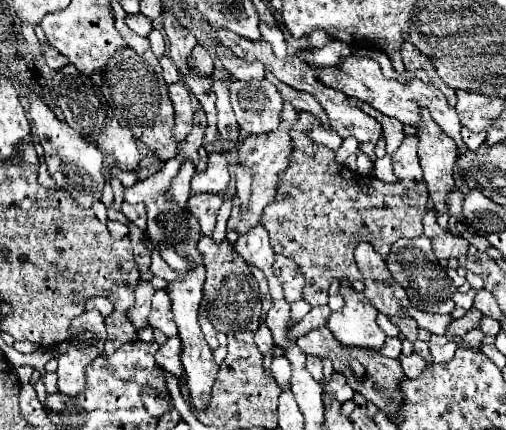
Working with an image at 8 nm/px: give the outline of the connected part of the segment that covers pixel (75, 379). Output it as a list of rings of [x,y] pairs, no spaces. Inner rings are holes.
[[[98,311],[82,313],[70,323],[68,351],[66,355],[58,355],[58,389],[60,393],[74,397],[80,395],[86,387],[84,367],[100,355],[106,343],[106,327],[104,317]]]

